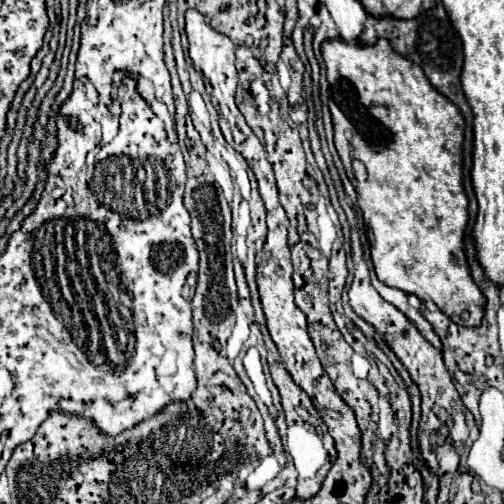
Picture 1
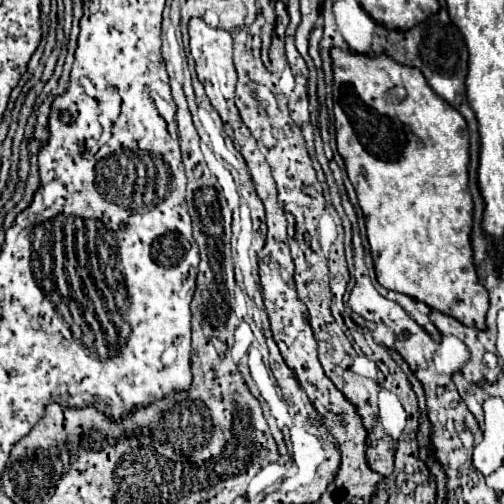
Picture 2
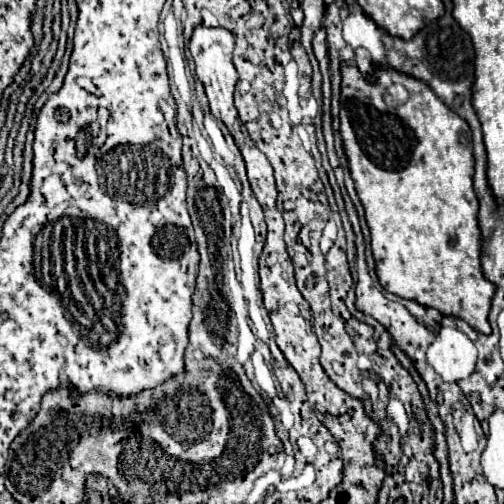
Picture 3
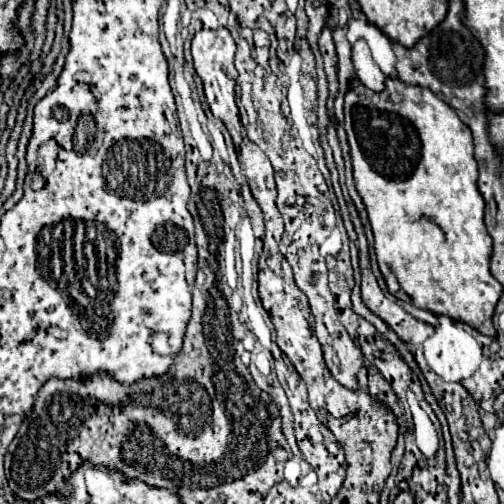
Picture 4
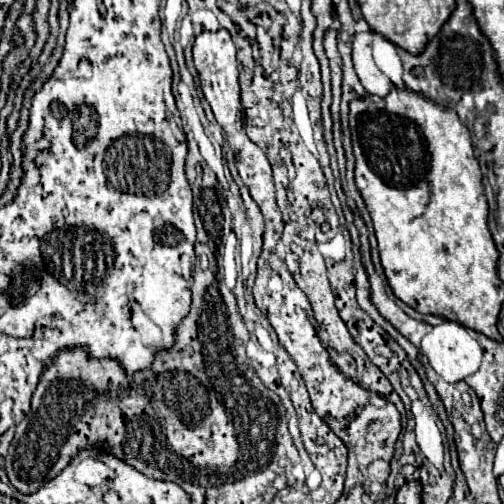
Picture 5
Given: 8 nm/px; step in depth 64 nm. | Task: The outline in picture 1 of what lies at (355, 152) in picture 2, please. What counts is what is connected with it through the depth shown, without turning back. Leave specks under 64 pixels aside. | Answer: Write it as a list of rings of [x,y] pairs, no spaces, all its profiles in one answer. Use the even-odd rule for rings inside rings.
[[[342,38],[324,40],[322,58],[330,86],[328,106],[334,124],[334,146],[358,192],[358,206],[364,214],[376,276],[388,286],[416,294],[424,302],[434,302],[460,326],[478,326],[486,300],[470,276],[462,244],[468,222],[468,198],[462,188],[462,112],[432,88],[418,64],[396,54],[384,38],[378,38],[372,46],[352,46]],[[354,158],[368,170],[364,182],[358,182],[352,174],[350,162]]]

